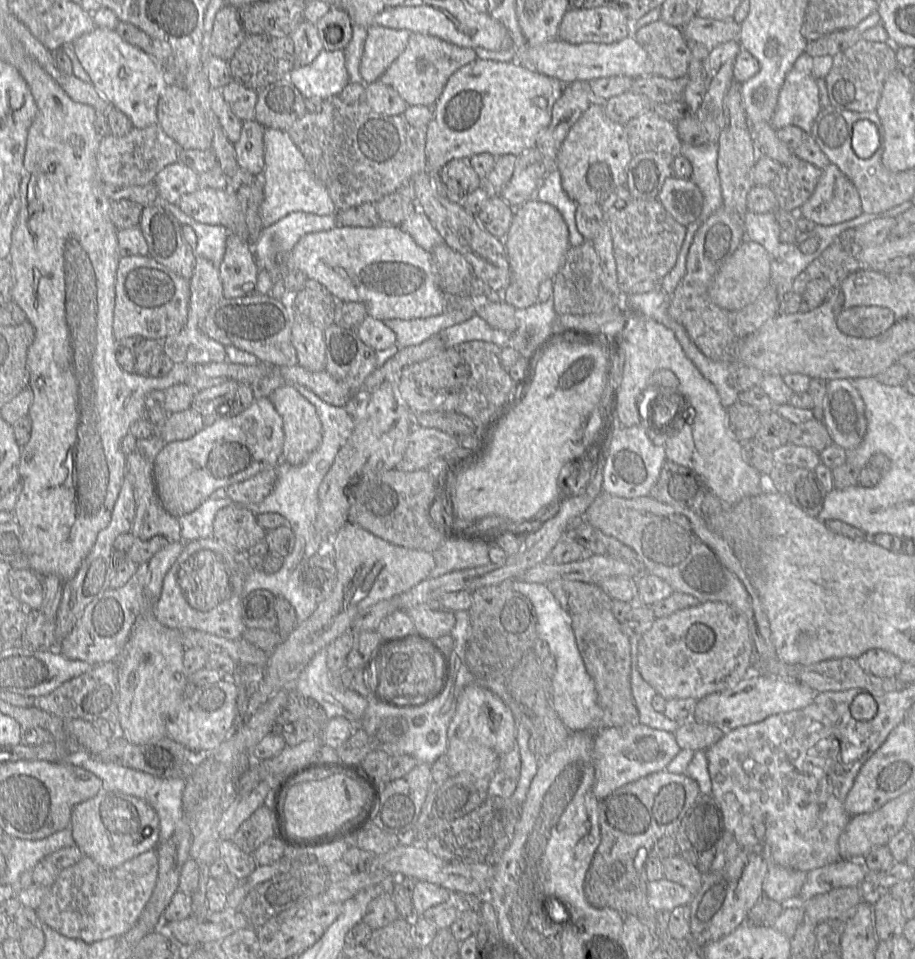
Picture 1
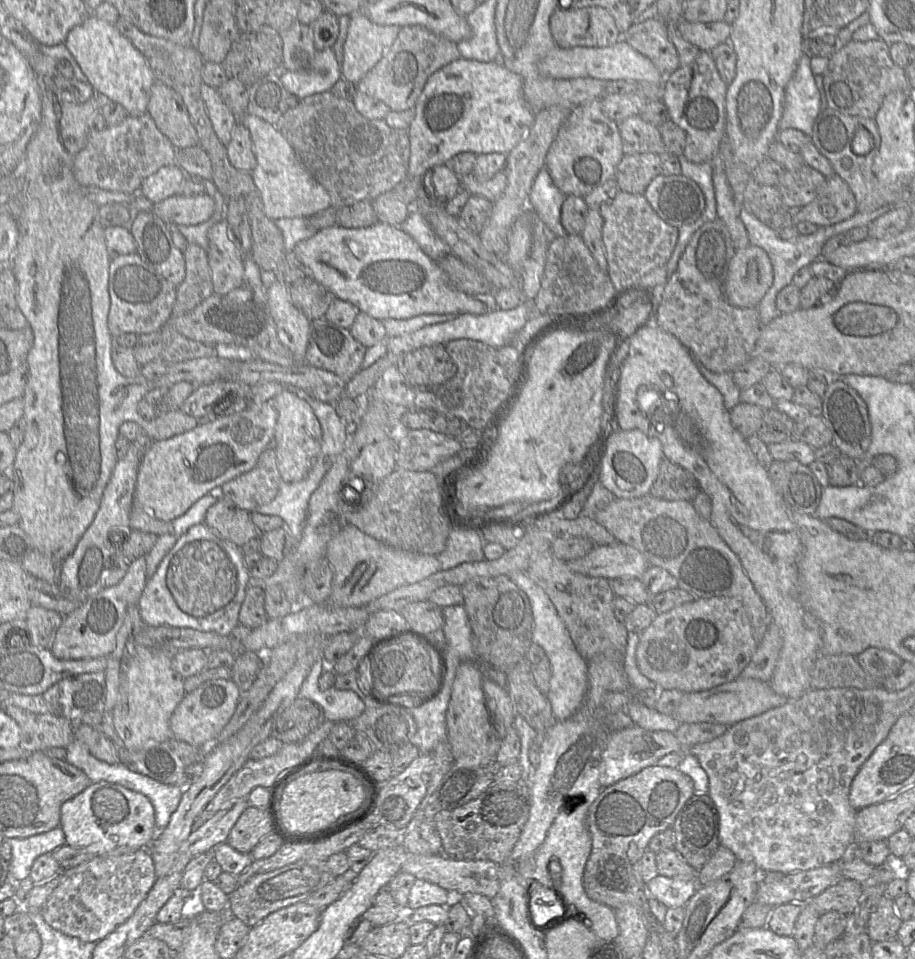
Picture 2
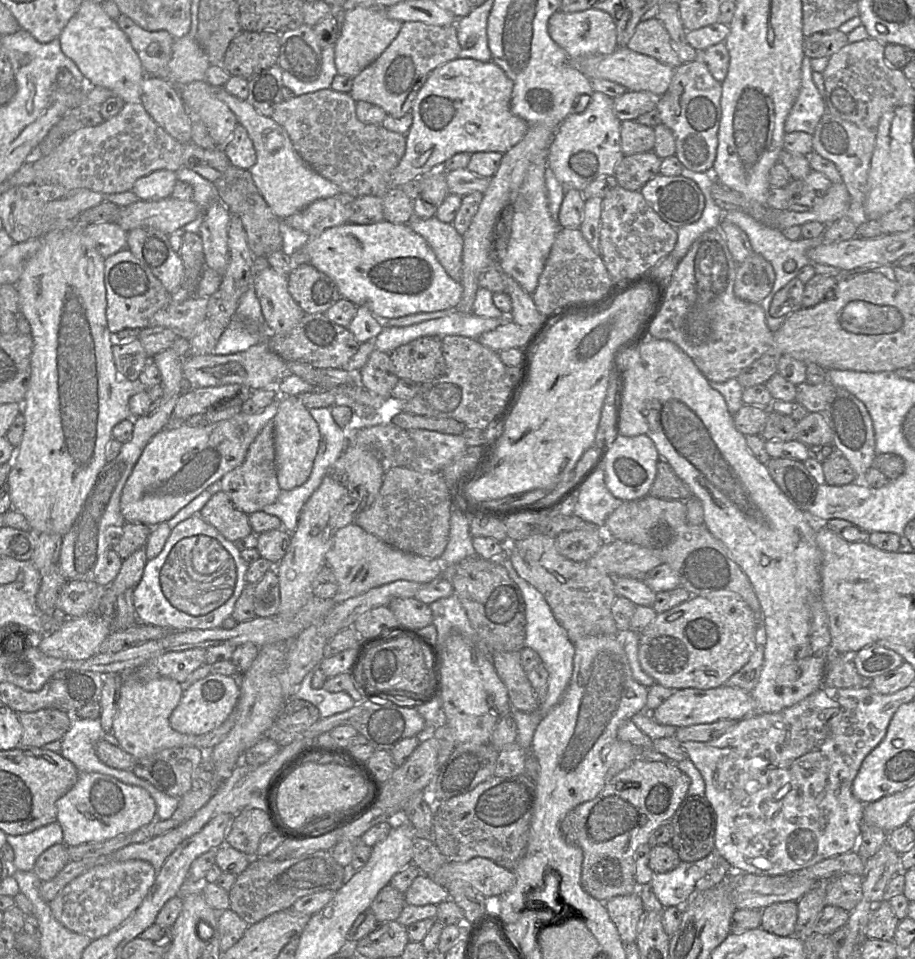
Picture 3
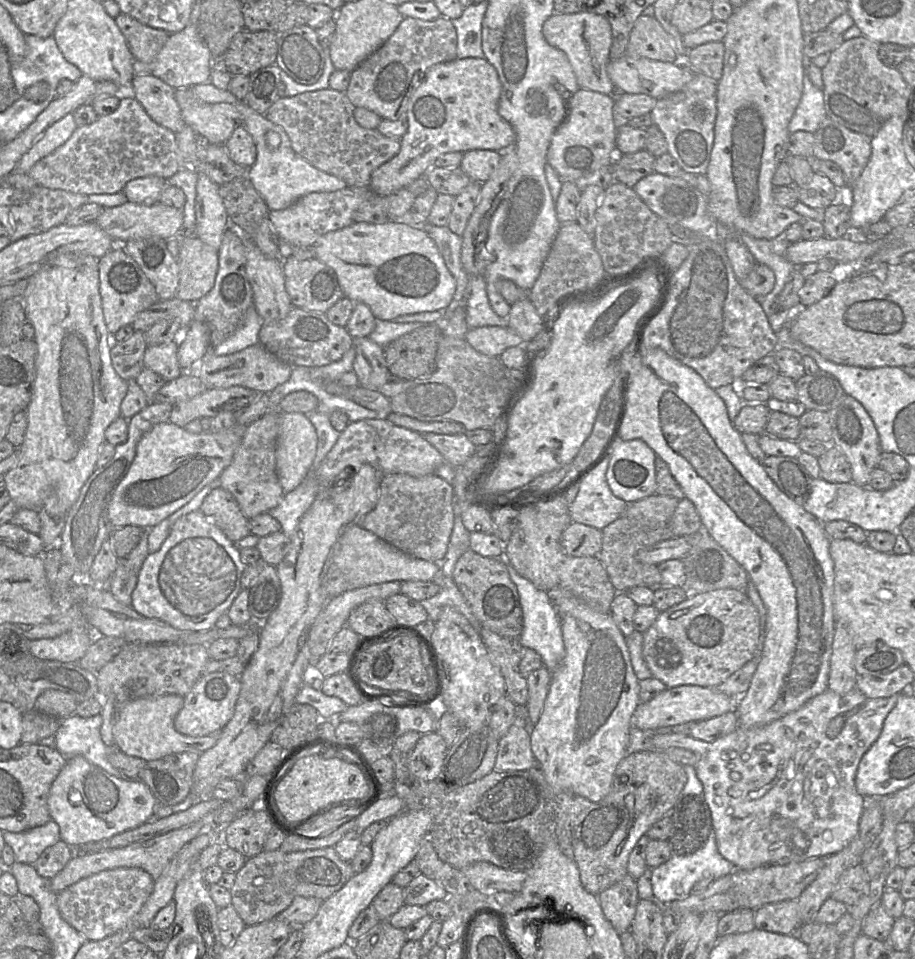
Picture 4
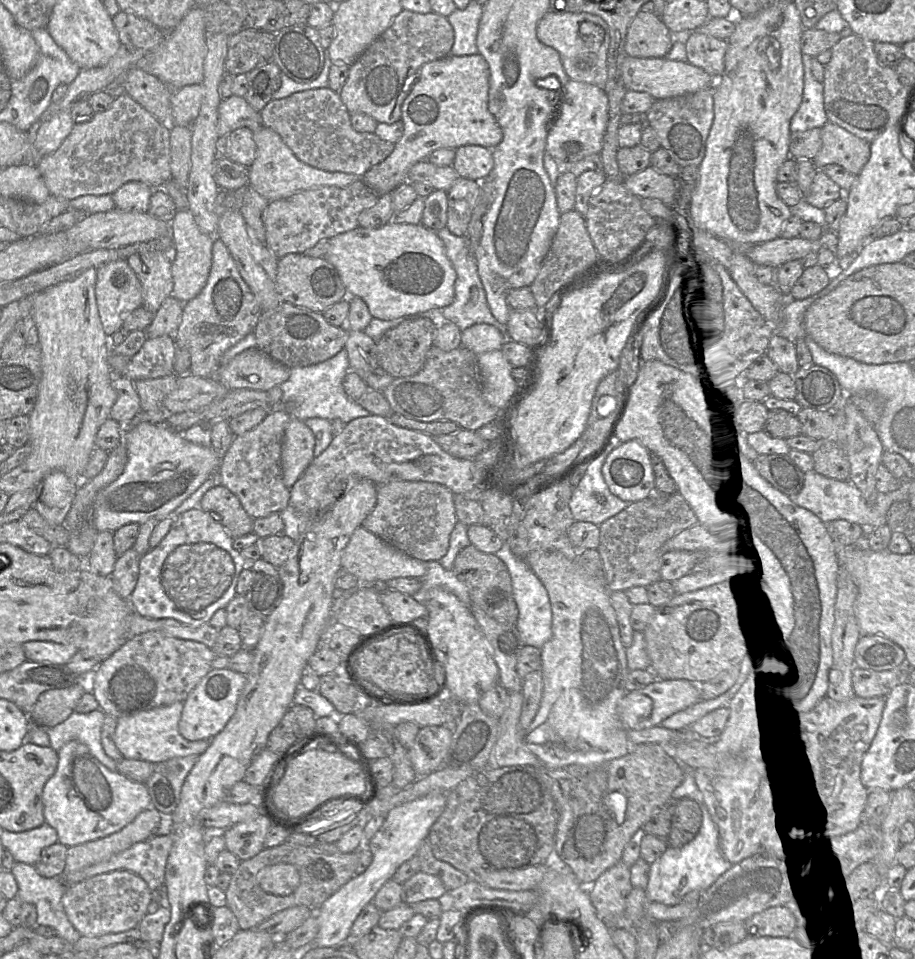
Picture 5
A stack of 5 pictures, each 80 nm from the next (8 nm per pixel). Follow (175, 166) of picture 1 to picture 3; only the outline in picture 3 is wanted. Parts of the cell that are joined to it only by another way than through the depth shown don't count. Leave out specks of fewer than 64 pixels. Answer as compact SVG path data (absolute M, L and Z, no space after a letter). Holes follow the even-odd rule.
M158 170L138 179L132 192L142 201L158 201L169 198L178 179L176 172Z

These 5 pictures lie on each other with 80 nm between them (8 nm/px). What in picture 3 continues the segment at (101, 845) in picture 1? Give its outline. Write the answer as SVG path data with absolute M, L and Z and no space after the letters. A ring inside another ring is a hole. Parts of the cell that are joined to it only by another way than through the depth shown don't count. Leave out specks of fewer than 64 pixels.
M80 773L76 784L57 801L56 807L63 843L68 847L132 833L156 819L156 803L145 789L101 773Z

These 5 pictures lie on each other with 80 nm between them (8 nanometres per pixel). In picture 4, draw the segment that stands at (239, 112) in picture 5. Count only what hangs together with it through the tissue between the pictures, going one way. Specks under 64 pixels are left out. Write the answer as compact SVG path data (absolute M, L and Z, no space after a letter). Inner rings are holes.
M192 87L175 90L175 97L186 125L210 145L224 145L237 127L244 126L241 114L232 104L205 103L196 96Z

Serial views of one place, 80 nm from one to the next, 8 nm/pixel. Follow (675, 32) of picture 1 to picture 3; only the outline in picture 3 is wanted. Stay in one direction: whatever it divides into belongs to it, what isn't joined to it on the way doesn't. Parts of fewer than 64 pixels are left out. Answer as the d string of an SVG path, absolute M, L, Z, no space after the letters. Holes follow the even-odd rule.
M657 18L640 21L626 47L672 68L682 64L668 32Z

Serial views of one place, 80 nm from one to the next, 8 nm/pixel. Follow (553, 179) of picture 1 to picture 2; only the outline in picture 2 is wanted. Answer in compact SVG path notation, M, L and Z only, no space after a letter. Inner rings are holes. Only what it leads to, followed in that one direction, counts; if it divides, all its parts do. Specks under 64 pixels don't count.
M544 166L533 182L529 194L529 207L536 211L551 236L563 237L568 234L560 219L565 196L555 186L547 167Z

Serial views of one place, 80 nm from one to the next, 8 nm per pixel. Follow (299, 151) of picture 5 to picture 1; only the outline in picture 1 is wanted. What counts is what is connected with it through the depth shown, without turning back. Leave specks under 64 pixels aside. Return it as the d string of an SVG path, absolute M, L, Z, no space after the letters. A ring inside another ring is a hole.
M330 96L323 99L320 112L307 112L303 117L296 120L290 128L287 129L289 136L295 145L303 154L308 165L312 169L315 176L325 185L329 195L336 207L337 212L345 211L351 207L361 205L363 203L375 204L384 196L395 193L396 189L403 182L412 182L412 178L423 171L427 171L426 160L426 134L425 127L414 127L409 124L403 115L387 116L374 112L366 104L350 105L344 103L339 96Z

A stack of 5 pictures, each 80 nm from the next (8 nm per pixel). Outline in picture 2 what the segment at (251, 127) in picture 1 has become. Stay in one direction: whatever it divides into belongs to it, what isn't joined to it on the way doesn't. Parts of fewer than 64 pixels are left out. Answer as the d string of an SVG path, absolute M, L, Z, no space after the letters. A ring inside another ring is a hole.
M238 123L233 131L230 142L226 145L230 163L238 170L252 172L257 159L253 151L253 143L248 128Z

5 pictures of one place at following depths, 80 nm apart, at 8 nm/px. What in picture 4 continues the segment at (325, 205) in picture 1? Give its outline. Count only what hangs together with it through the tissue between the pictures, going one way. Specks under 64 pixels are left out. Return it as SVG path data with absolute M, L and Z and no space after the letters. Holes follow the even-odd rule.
M210 82L192 87L196 96L205 103L229 103L241 114L245 129L252 136L257 159L255 164L247 169L247 176L257 192L266 202L270 211L283 210L291 206L301 197L313 192L334 192L347 187L340 178L327 174L296 154L285 130L257 113L246 102L239 101L228 90L219 90Z

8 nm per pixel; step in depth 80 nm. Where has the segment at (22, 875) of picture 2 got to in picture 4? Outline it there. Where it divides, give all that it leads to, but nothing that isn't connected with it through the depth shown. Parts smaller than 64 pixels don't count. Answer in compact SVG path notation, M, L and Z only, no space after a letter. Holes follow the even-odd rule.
M50 820L28 831L3 831L3 837L6 845L13 849L16 862L33 865L45 849L60 841L60 828Z

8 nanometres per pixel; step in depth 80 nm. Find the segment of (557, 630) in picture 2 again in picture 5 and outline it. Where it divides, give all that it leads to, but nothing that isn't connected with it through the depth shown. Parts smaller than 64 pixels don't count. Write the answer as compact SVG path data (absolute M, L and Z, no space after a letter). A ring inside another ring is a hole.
M506 542L495 555L506 565L511 576L512 592L519 611L515 627L521 641L526 646L541 649L552 637L552 609L548 592L526 561L514 555Z

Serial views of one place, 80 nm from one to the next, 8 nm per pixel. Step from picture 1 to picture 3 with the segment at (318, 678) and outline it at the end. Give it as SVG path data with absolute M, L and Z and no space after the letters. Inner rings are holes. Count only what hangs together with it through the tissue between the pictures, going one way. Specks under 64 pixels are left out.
M314 670L306 674L294 693L294 698L305 700L319 710L320 718L345 712L355 706L356 702L345 692L329 692L314 689L311 686Z

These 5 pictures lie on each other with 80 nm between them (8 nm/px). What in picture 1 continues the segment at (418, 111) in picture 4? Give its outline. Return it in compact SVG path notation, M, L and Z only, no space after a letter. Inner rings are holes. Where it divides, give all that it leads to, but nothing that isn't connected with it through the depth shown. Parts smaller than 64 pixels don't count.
M477 58L474 61L462 66L449 77L441 95L432 106L433 115L425 128L427 171L440 170L451 160L470 159L472 156L477 154L487 153L493 155L494 157L511 154L518 157L524 150L533 148L542 130L544 130L550 124L553 106L561 96L563 89L564 84L558 79L540 74L535 70L529 70L515 61L499 62Z

